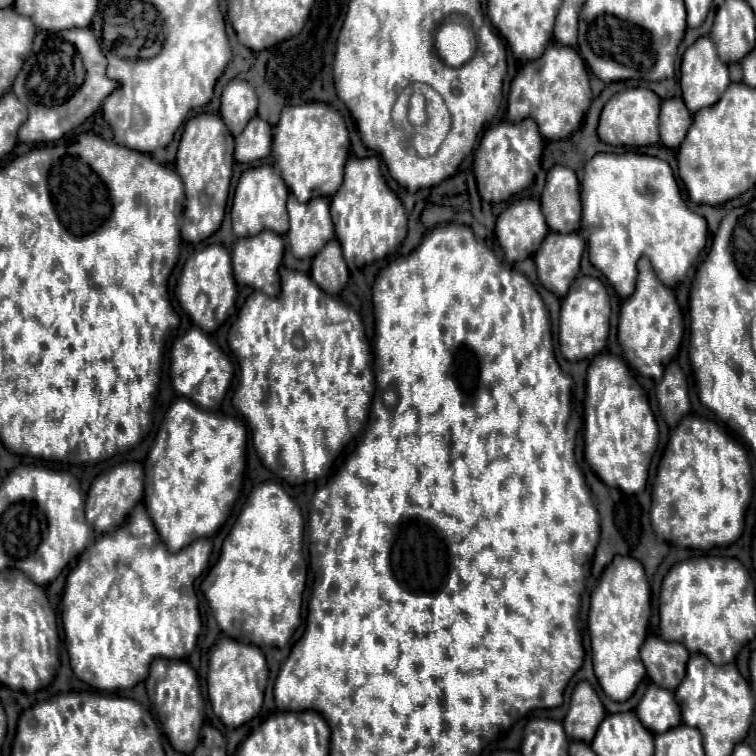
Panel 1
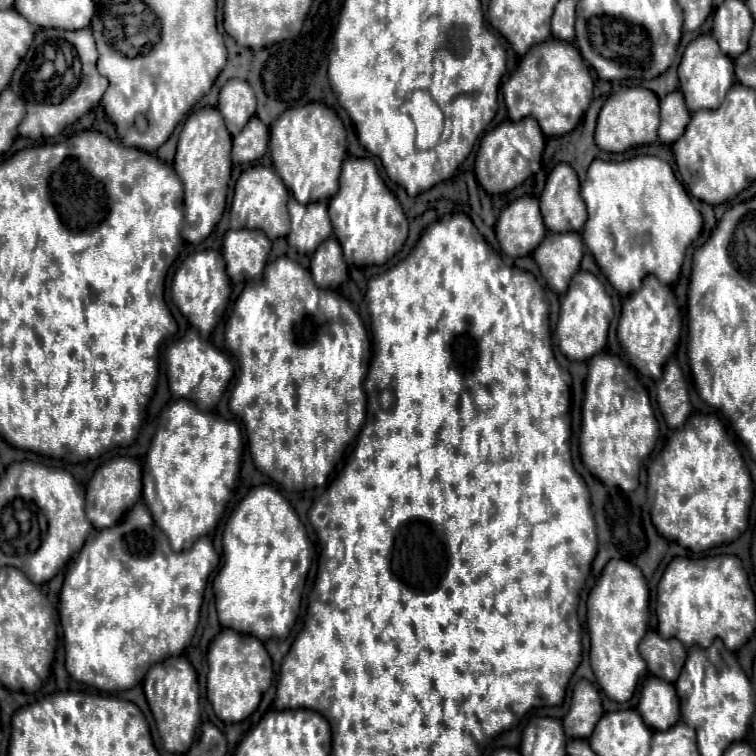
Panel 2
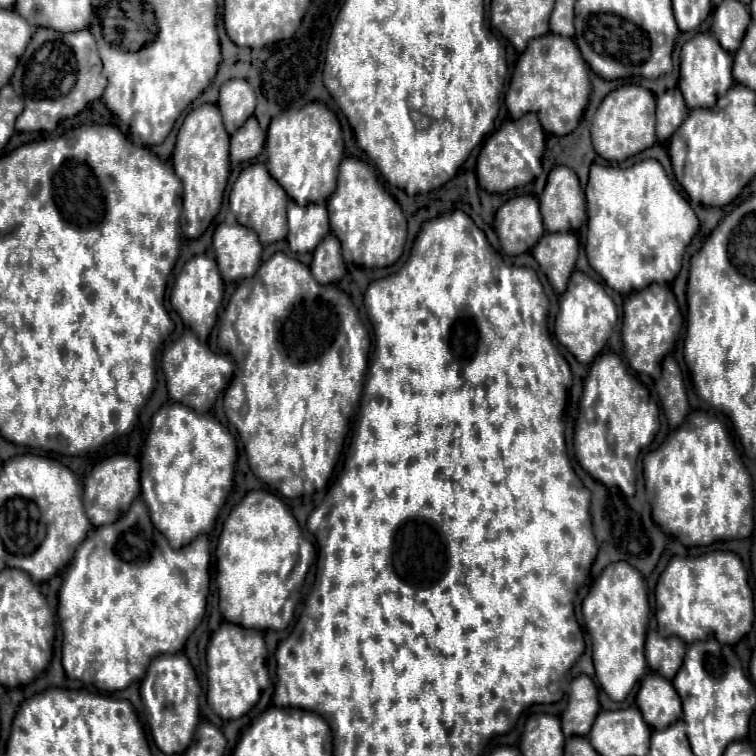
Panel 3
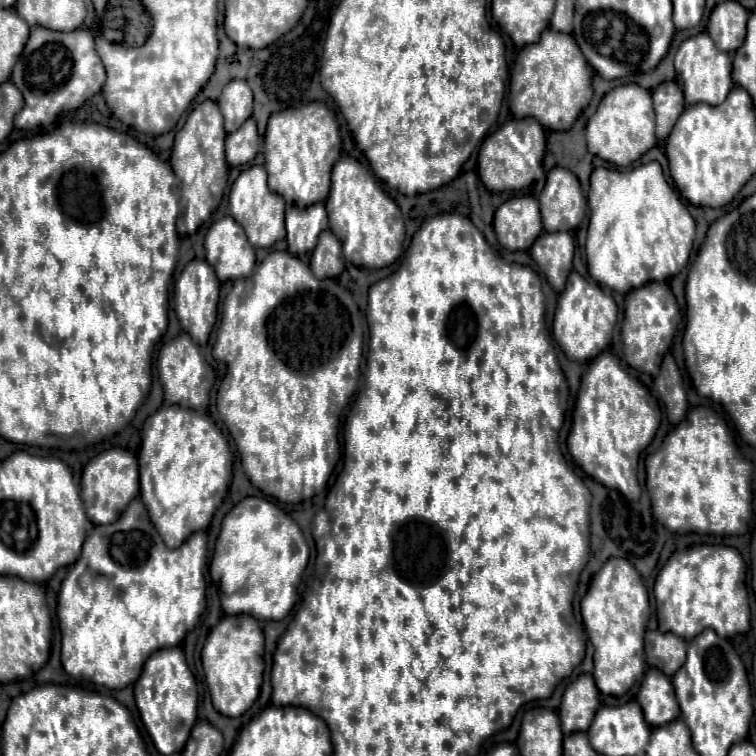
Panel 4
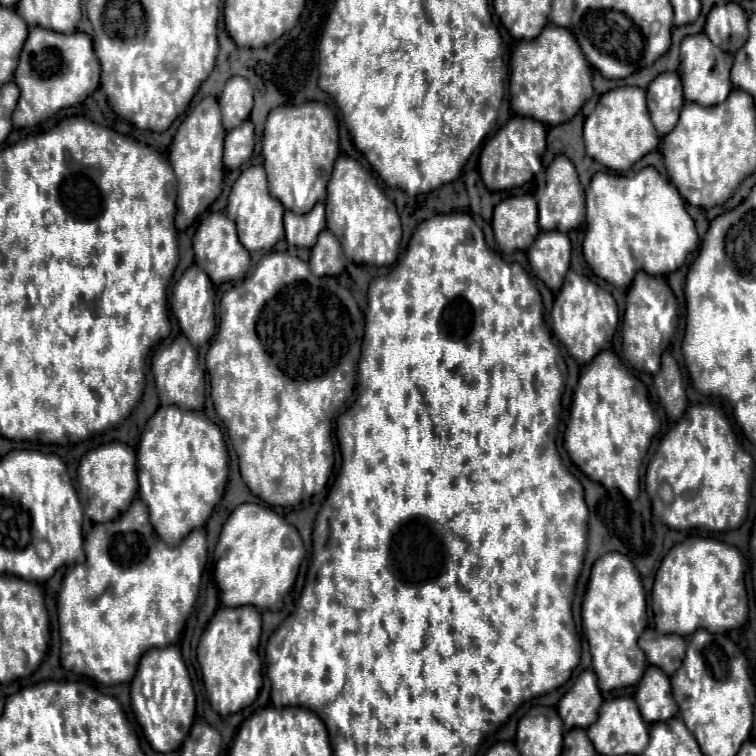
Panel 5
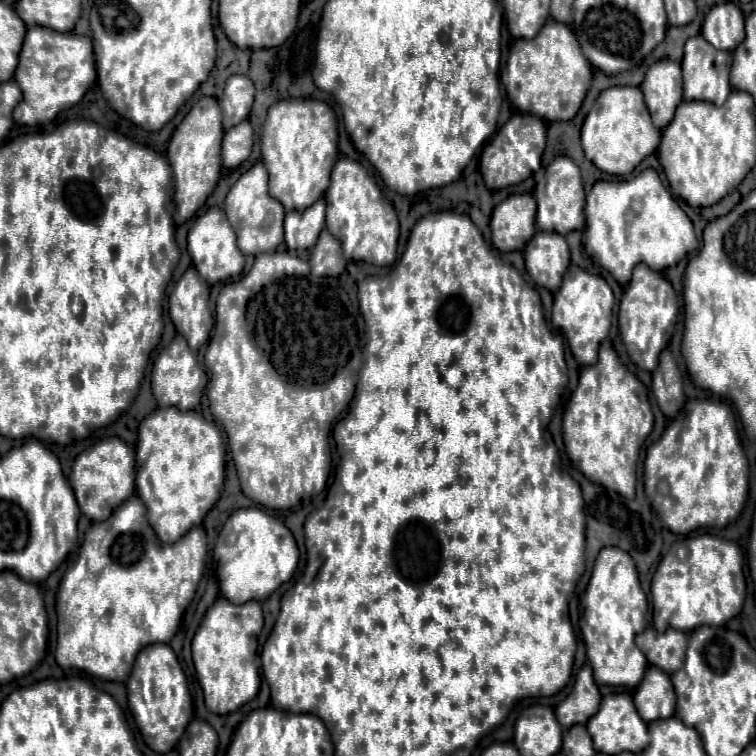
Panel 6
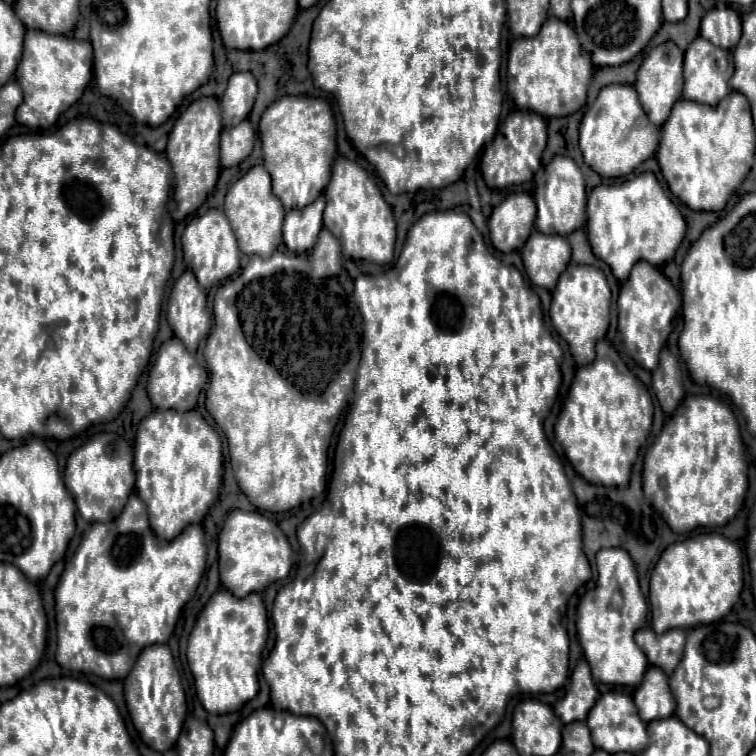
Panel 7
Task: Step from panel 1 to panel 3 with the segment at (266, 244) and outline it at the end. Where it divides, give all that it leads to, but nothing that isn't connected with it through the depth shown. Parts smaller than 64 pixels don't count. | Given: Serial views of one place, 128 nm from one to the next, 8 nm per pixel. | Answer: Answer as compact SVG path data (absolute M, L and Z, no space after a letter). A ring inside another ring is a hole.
M218 224L212 236L212 250L224 282L250 278L260 266L262 244L258 236L242 224Z

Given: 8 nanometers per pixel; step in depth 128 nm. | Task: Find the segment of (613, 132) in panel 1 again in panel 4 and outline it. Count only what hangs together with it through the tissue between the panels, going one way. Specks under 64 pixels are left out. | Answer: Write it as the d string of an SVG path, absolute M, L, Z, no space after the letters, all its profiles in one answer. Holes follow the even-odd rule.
M626 84L610 90L594 116L588 120L586 126L586 142L588 152L610 162L616 166L628 166L636 162L644 152L648 152L656 144L654 134L654 108L650 90L638 86L638 84Z

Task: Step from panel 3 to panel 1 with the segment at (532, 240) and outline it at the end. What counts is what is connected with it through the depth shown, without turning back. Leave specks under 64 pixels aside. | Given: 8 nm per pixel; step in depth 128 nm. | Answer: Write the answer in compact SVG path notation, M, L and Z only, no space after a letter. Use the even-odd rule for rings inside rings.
M524 198L510 204L496 220L496 238L508 262L530 258L548 234L540 202Z

